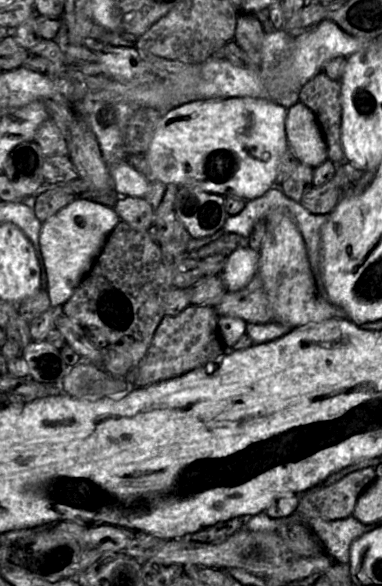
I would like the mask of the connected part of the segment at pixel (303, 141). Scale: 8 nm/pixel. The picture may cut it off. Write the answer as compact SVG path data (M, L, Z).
M302 102L287 110L285 131L288 147L299 163L313 168L328 159L327 145L313 111Z

